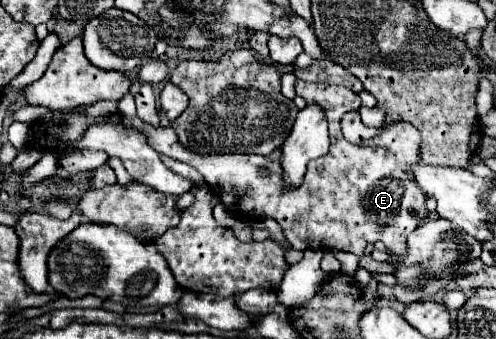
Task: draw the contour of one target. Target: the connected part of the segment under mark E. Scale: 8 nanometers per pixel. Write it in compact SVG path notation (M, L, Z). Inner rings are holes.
M304 80L296 82L296 94L302 96L304 100L308 100L310 104L320 104L326 110L326 118L330 124L330 152L318 160L308 162L308 170L306 176L302 180L302 186L290 190L284 186L282 180L282 166L280 162L268 162L264 156L256 156L256 154L212 154L212 156L200 156L200 154L192 154L186 148L182 148L182 144L178 142L178 136L174 134L172 128L154 128L150 126L150 130L146 130L148 142L152 148L160 150L162 154L168 154L174 160L182 160L186 164L190 164L192 168L196 168L206 184L212 188L212 192L218 196L218 200L232 210L238 218L240 212L250 214L254 220L262 220L264 216L274 218L286 240L292 244L294 250L344 250L344 252L352 252L358 258L366 256L366 252L370 250L370 246L374 246L376 242L386 242L390 246L390 250L394 250L394 258L404 258L406 256L406 238L408 234L418 226L418 220L422 216L426 216L426 196L420 192L420 188L414 182L414 192L410 192L412 188L412 172L410 172L410 164L404 164L404 158L392 156L394 152L406 152L408 154L408 136L410 132L406 130L398 130L398 134L404 136L396 136L398 146L392 142L392 148L388 146L356 146L344 140L344 136L340 134L340 120L348 110L358 110L360 98L344 88L344 86L330 86L330 84L310 84ZM258 166L268 166L268 170L272 172L270 178L260 178L256 174Z

